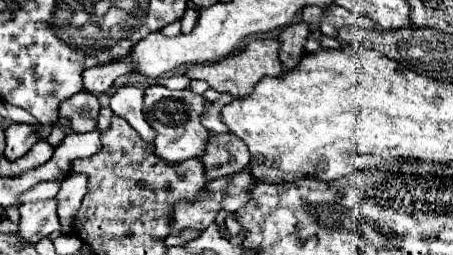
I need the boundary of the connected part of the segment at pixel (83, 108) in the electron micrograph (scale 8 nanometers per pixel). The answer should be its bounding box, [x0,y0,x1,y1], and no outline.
[59,92,99,132]

